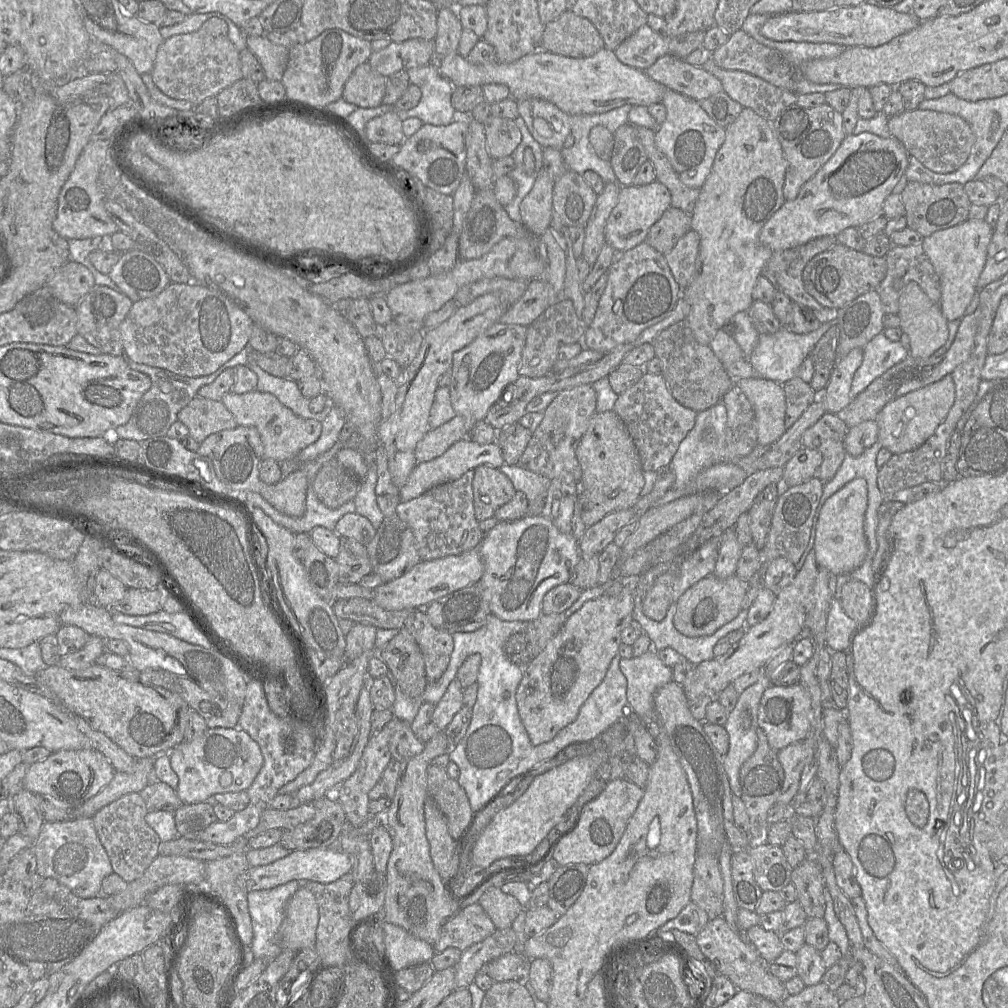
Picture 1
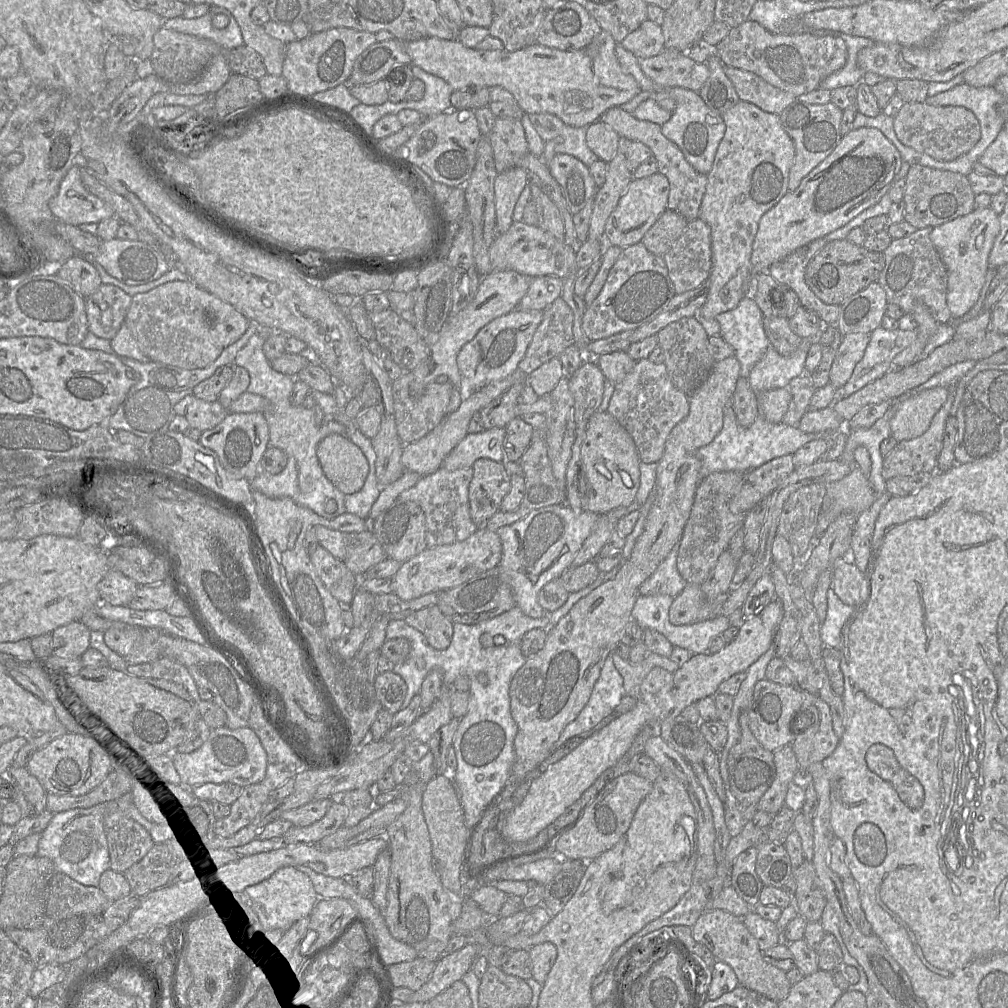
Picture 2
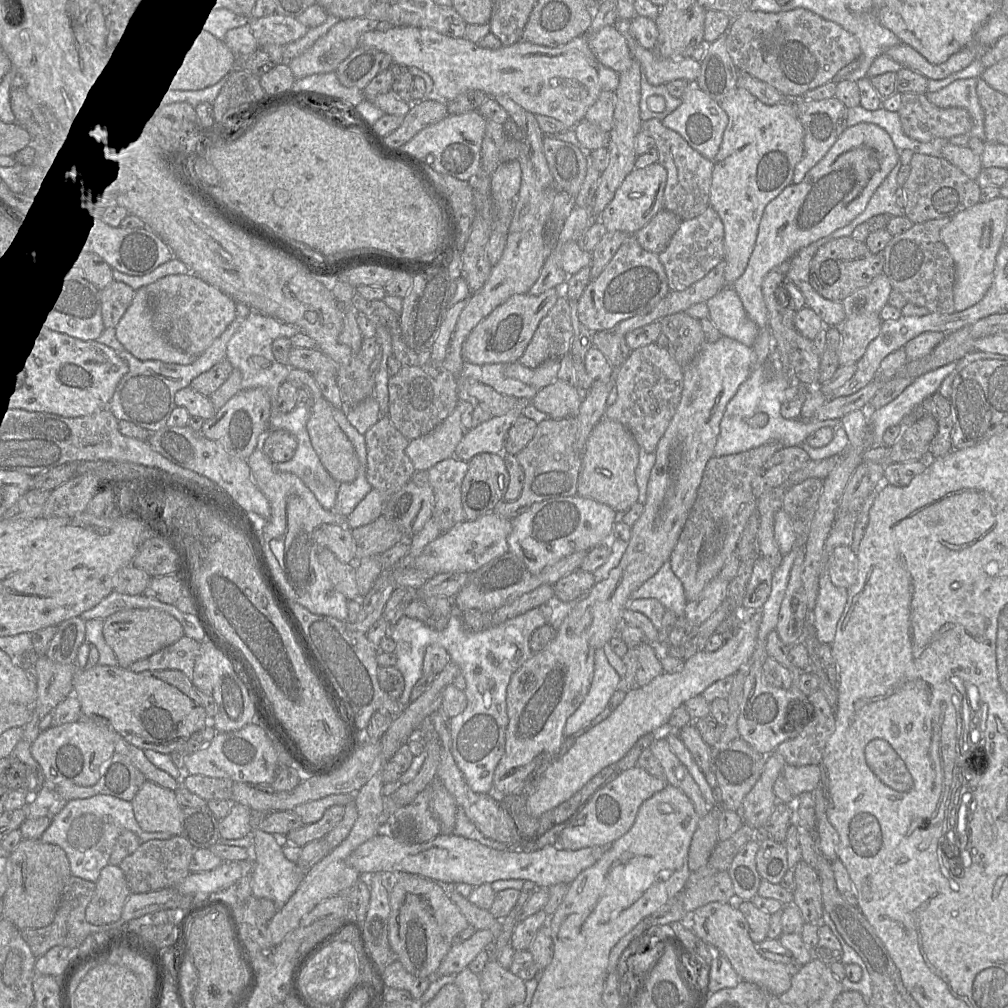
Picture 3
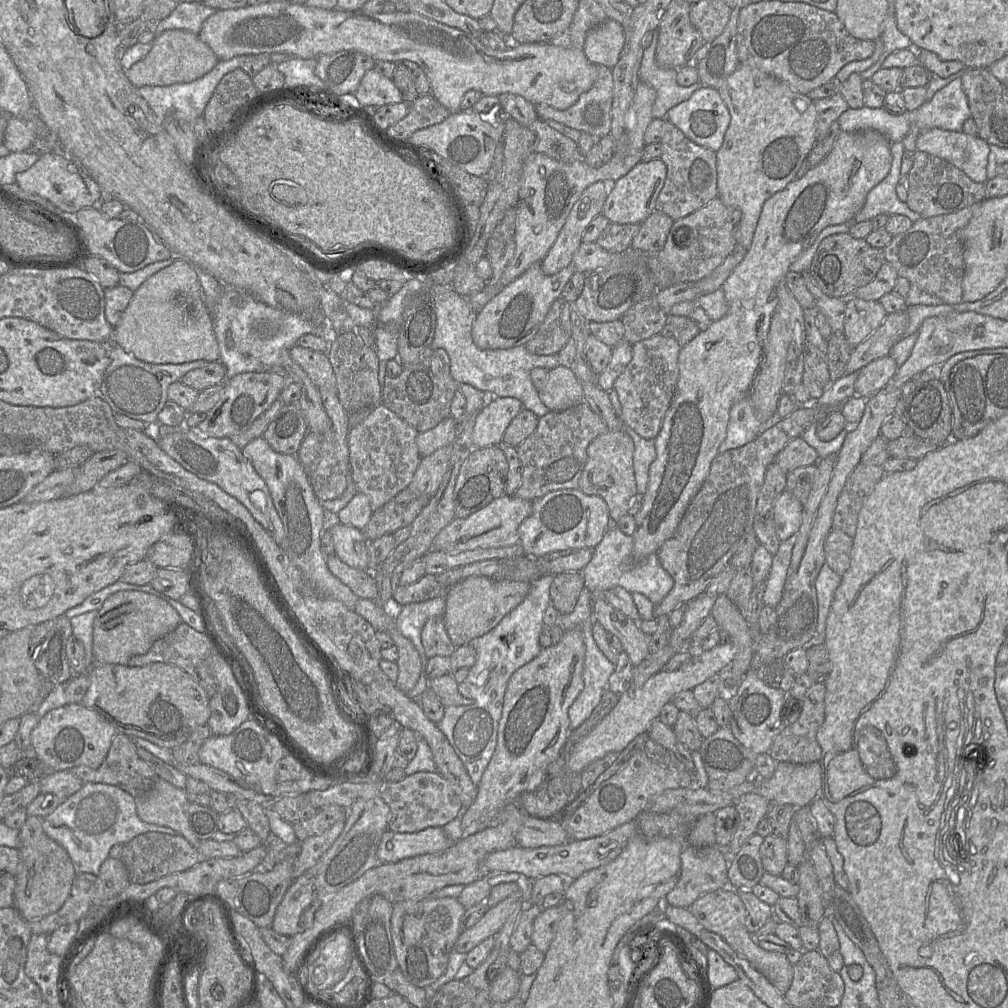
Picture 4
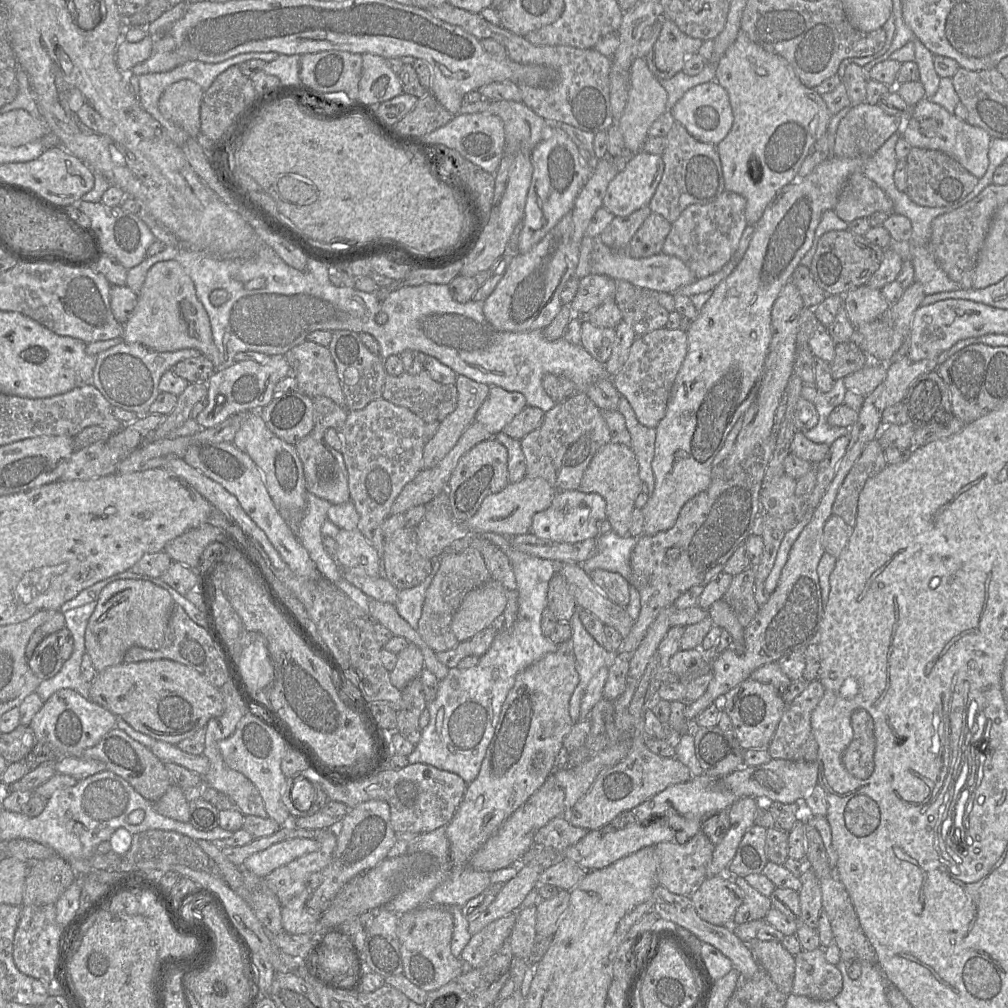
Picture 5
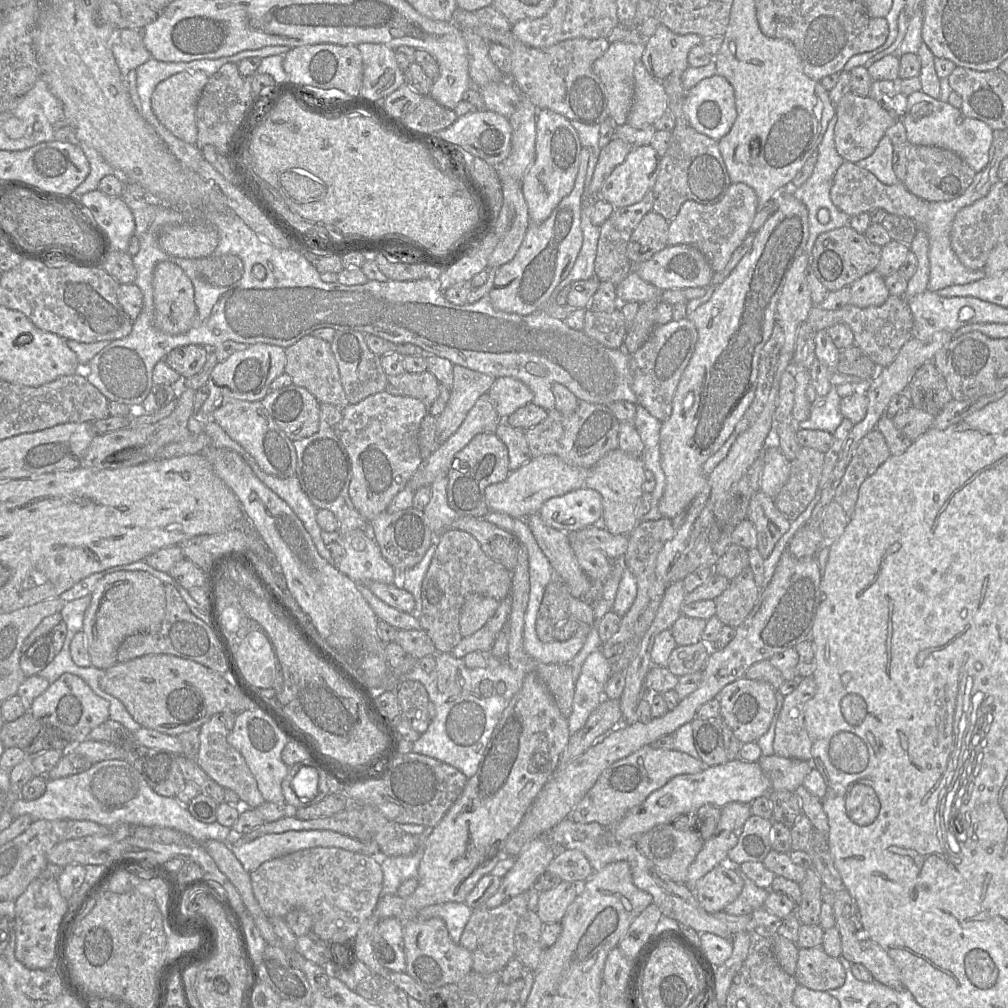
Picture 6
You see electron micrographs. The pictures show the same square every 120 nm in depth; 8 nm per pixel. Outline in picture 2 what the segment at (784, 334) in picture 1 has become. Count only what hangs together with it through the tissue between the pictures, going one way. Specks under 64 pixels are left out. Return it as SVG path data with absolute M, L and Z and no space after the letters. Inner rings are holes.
M802 338L798 349L788 357L780 355L771 345L749 372L747 378L755 394L787 387L789 382L805 373L805 360L815 338Z

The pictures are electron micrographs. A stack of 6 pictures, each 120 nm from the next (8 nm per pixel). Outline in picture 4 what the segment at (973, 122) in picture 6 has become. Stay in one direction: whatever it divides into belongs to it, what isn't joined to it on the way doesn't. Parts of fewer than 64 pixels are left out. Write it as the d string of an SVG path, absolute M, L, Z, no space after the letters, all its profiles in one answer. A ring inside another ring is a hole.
M931 128L918 135L916 150L948 161L975 182L985 183L988 180L990 145L979 136Z

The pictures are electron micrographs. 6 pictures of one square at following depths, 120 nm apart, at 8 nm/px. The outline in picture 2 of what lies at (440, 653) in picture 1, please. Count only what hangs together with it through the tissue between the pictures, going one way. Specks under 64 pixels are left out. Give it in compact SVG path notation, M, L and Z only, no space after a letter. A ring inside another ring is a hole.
M437 605L413 612L405 618L405 622L421 632L434 649L445 650L449 647L453 635L453 623L443 615Z

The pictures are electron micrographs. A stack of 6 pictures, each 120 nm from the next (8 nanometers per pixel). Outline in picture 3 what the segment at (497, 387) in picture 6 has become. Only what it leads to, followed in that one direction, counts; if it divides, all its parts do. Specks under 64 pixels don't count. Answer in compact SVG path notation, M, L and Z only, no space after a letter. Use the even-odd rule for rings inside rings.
M512 409L505 415L493 416L490 420L466 430L458 444L454 456L469 462L480 453L498 453L505 451L505 437L523 409Z

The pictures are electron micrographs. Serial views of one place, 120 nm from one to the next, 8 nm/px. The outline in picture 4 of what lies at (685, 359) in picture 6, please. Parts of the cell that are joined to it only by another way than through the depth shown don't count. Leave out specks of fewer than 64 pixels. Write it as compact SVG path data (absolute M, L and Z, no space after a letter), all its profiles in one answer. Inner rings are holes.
M657 334L633 344L633 356L613 390L618 393L622 406L621 420L644 439L655 440L664 416L673 399L679 376L678 356L681 346L674 337Z

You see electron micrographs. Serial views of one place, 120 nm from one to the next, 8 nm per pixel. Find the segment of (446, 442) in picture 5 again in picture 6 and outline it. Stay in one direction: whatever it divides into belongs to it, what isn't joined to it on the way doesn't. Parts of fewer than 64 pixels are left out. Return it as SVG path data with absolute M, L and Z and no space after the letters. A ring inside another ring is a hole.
M453 366L453 386L444 411L437 417L437 439L444 443L465 420L478 398L488 393L496 378L466 367Z

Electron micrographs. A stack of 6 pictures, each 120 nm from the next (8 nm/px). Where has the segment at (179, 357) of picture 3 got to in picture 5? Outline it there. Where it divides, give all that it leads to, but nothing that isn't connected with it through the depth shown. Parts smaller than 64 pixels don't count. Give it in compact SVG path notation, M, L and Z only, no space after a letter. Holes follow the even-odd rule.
M175 260L157 262L147 272L137 295L137 304L123 325L121 339L156 352L197 349L213 363L215 372L223 370L219 351L213 341L209 316L196 296L192 279Z

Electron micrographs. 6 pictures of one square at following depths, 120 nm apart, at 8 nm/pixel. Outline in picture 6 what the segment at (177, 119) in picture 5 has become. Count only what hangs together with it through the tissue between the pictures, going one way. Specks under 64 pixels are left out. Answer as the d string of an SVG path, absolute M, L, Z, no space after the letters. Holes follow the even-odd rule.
M182 71L158 83L151 97L151 107L159 122L174 136L189 144L196 145L195 111L208 79L207 74L202 71Z

